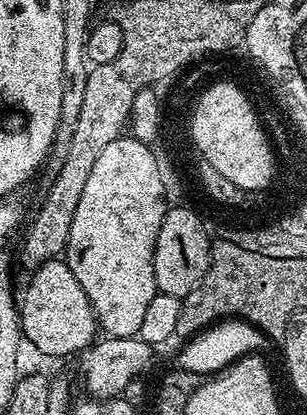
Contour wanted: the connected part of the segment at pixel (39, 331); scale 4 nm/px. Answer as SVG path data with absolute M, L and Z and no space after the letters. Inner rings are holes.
M61 258L50 259L33 268L31 275L34 276L27 283L26 292L20 295L20 322L25 342L31 343L42 355L85 352L95 342L100 328L92 305L84 289L80 289L80 281L76 281L72 269Z

